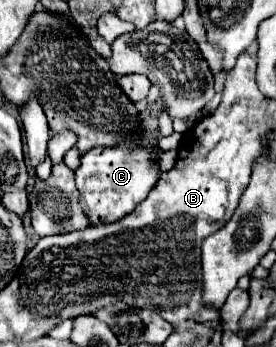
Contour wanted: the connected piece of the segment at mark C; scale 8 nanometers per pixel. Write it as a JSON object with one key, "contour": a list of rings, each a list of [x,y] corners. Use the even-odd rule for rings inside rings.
{"contour":[[[162,100],[148,104],[140,112],[142,136],[120,142],[116,146],[94,146],[82,156],[82,164],[76,170],[76,186],[80,190],[82,208],[90,216],[92,224],[116,222],[130,214],[158,182],[158,116],[166,106]]]}

